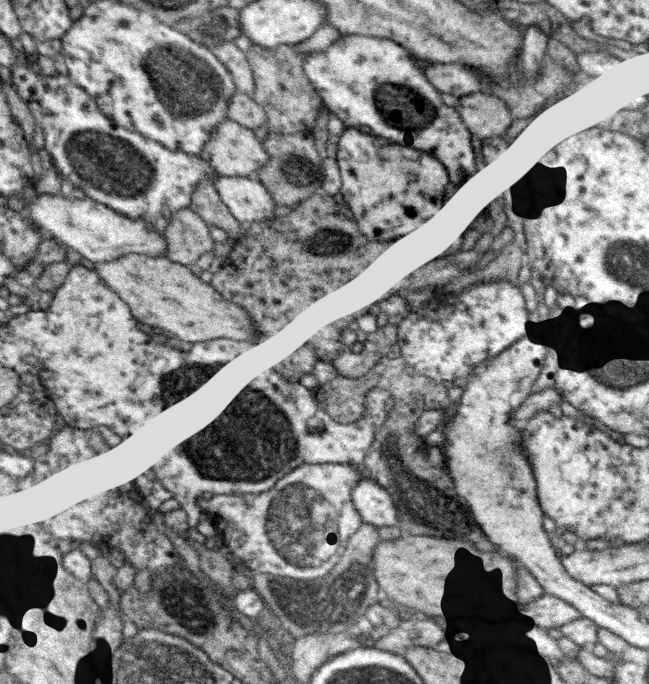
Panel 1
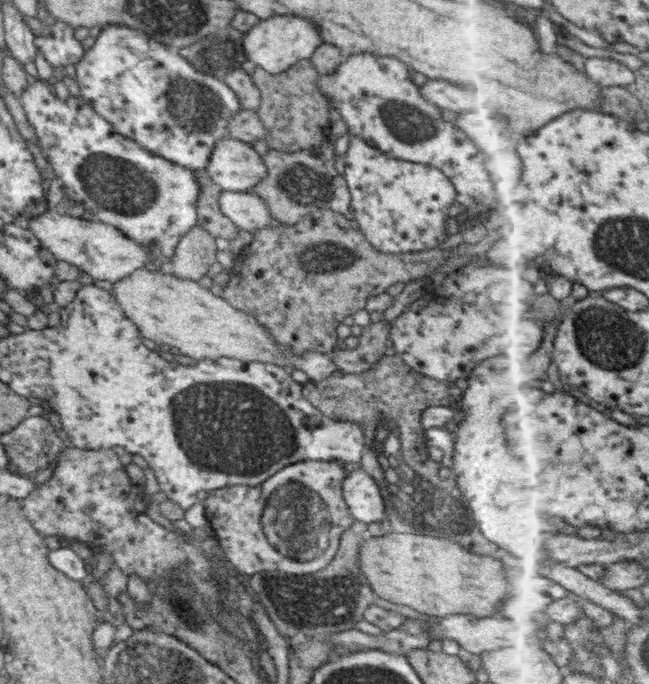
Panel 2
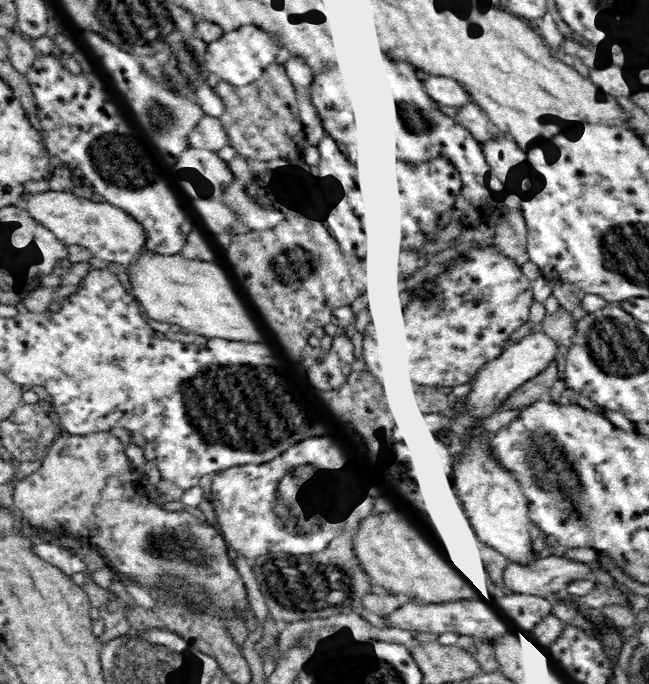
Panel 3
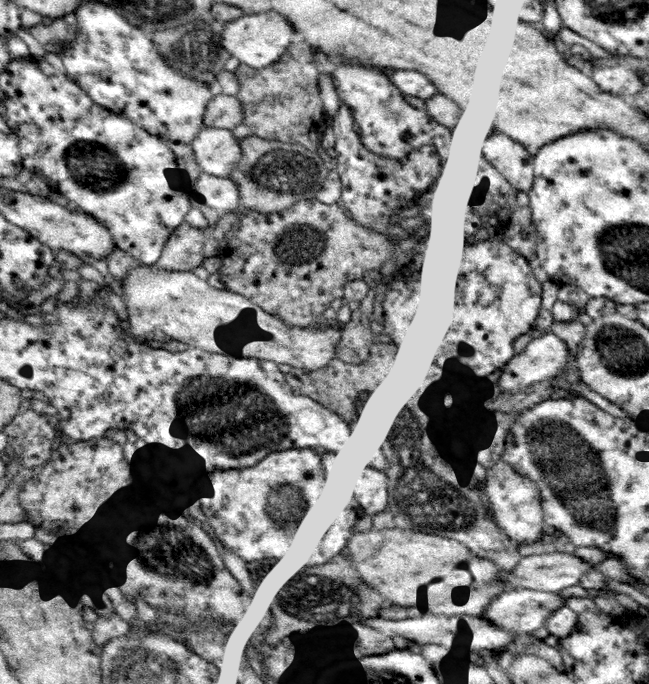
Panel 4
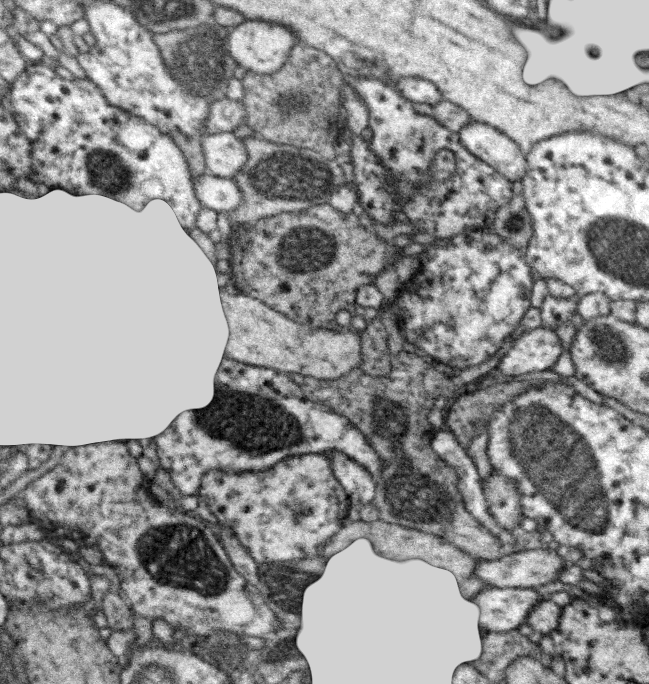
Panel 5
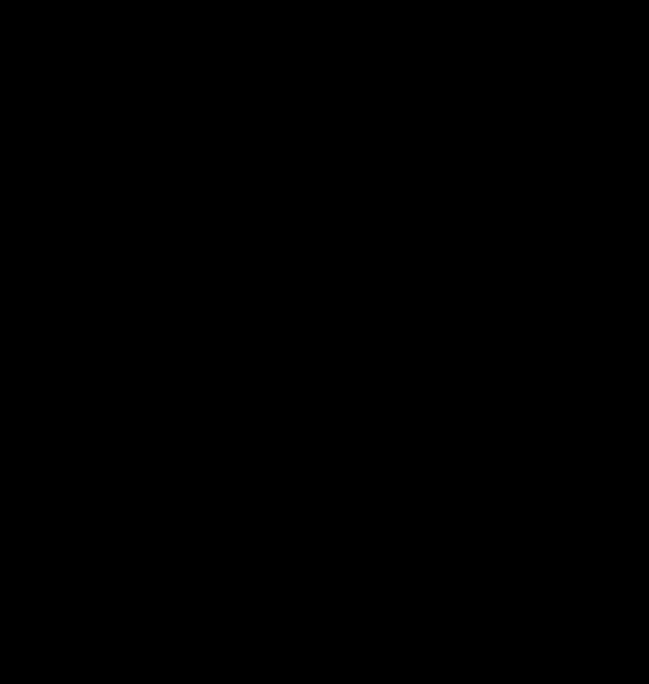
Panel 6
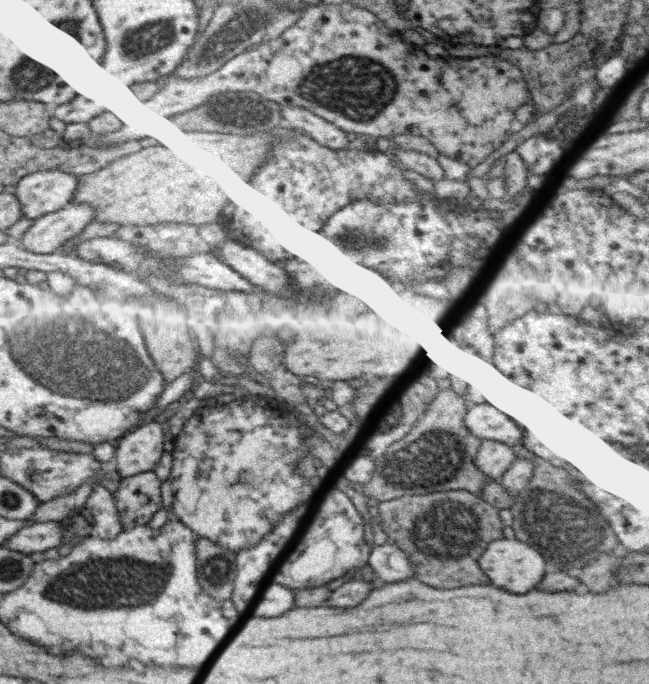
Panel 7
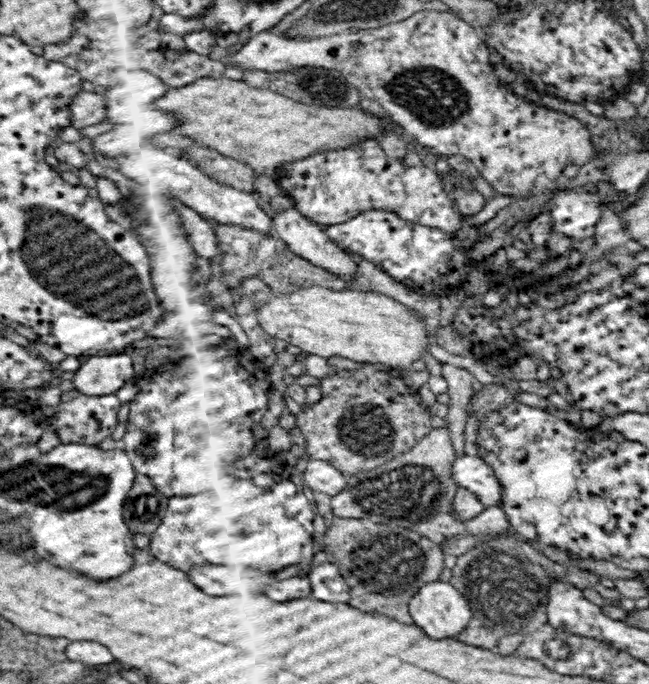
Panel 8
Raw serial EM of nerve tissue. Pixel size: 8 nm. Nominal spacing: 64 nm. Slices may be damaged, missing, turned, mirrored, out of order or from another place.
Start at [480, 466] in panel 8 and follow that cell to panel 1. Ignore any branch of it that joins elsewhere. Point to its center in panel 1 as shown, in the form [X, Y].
[250, 201]

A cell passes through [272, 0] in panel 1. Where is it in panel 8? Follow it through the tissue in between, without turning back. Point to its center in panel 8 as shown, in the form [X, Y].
[439, 609]

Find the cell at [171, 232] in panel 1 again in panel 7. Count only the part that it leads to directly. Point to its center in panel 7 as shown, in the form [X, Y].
[475, 333]

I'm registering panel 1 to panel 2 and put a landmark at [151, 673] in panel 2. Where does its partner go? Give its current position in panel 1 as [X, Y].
[157, 677]

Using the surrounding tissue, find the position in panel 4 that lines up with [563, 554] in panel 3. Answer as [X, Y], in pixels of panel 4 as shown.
[580, 549]

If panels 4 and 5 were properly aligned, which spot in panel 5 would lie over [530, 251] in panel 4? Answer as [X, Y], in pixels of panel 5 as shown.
[519, 246]

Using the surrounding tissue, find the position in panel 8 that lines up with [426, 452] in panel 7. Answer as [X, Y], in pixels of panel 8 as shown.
[396, 485]

